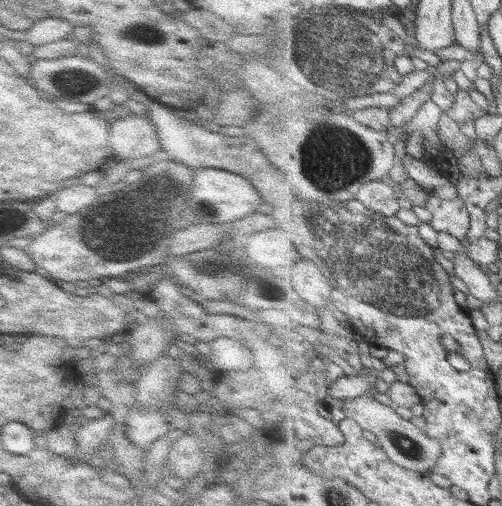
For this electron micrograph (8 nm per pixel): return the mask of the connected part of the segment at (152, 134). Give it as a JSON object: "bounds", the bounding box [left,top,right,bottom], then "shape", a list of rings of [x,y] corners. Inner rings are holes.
{"bounds":[110,113,161,159],"shape":[[[134,113],[118,117],[111,124],[110,144],[114,148],[114,157],[118,155],[123,159],[155,157],[161,152],[156,124],[148,116]]]}

